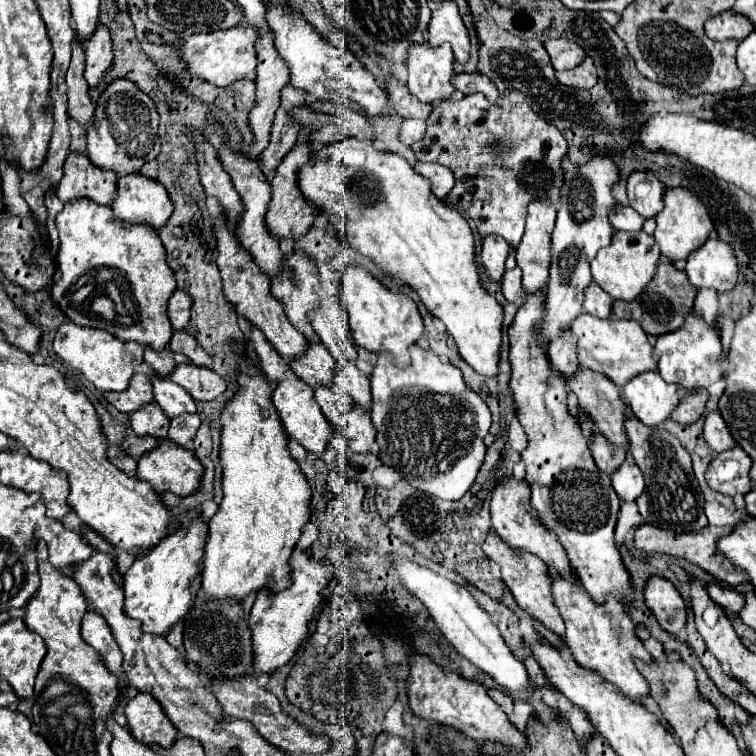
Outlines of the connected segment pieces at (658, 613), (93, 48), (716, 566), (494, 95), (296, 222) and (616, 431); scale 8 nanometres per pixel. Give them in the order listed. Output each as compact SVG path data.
M650 578L644 588L646 606L656 616L658 624L670 632L672 636L680 638L680 628L686 628L686 604L674 584L664 578Z
M98 24L98 32L86 40L86 70L84 76L90 86L96 86L106 68L112 64L112 36L104 24Z
M642 524L636 528L636 534L634 534L634 546L636 550L644 552L644 554L654 554L654 552L660 552L660 554L668 554L668 556L674 556L674 558L682 558L682 560L688 560L696 566L700 566L702 570L706 570L708 574L712 574L720 584L728 584L728 586L738 586L742 582L748 582L748 576L746 572L734 568L730 562L726 562L726 558L722 554L718 554L716 550L716 540L724 534L728 534L732 528L730 526L722 526L722 528L716 528L716 526L706 526L698 532L682 532L682 534L676 534L676 532L670 532L670 530L660 530L660 528L654 528L650 524Z
M472 72L472 74L456 74L452 78L452 84L456 86L456 90L460 90L462 94L476 94L476 92L482 92L492 104L498 102L500 94L498 94L498 88L494 88L494 82L480 74L480 72Z
M306 146L302 148L292 148L292 152L280 162L280 166L276 168L276 174L270 182L272 186L272 200L268 204L268 214L266 214L266 228L268 232L278 238L278 240L300 240L302 236L306 236L310 232L310 226L316 218L316 210L304 202L304 198L300 196L298 192L298 186L296 186L296 170L308 160L310 156L310 150Z
M578 370L568 382L570 382L568 388L572 392L576 392L576 396L578 396L580 408L586 410L592 416L594 424L606 436L606 440L612 442L612 444L622 446L624 450L628 450L628 436L626 436L626 428L624 428L624 424L628 420L628 408L626 408L622 396L620 396L618 386L612 384L606 376L602 376L598 372L592 372L592 370Z

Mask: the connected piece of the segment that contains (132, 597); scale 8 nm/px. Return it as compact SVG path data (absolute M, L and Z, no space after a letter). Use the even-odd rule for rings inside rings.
M196 516L192 520L180 520L178 528L164 536L148 554L134 560L134 564L124 574L124 598L126 598L126 614L130 618L136 618L142 622L144 632L152 634L166 634L178 618L182 618L192 604L192 580L200 574L200 560L202 560L202 548L206 544L208 536L208 524Z

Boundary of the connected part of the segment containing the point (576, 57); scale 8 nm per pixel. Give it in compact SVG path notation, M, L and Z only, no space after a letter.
M550 38L544 42L544 48L550 54L554 70L570 70L570 68L578 66L586 56L584 50L568 38L556 38L556 40Z

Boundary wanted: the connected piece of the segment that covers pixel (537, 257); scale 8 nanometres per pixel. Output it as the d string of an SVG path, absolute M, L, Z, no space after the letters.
M530 202L526 232L516 248L518 268L522 270L524 294L536 294L546 288L550 268L550 234L556 210L548 202Z

